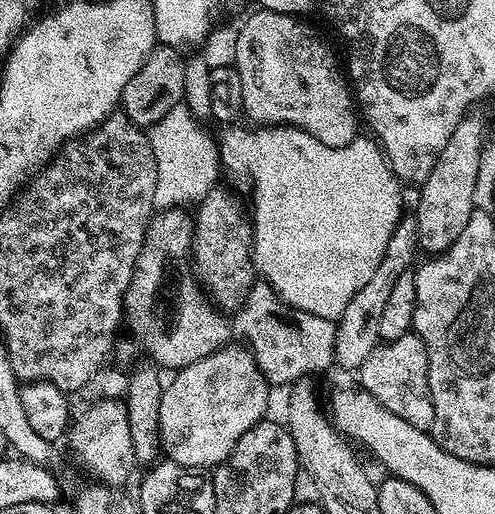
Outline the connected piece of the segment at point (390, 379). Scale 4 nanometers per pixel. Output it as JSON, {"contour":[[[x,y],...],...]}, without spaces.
{"contour":[[[415,333],[397,341],[380,343],[369,353],[358,370],[359,386],[373,395],[386,410],[392,411],[417,429],[429,430],[434,423],[435,407],[428,379],[428,359],[425,343]]]}

